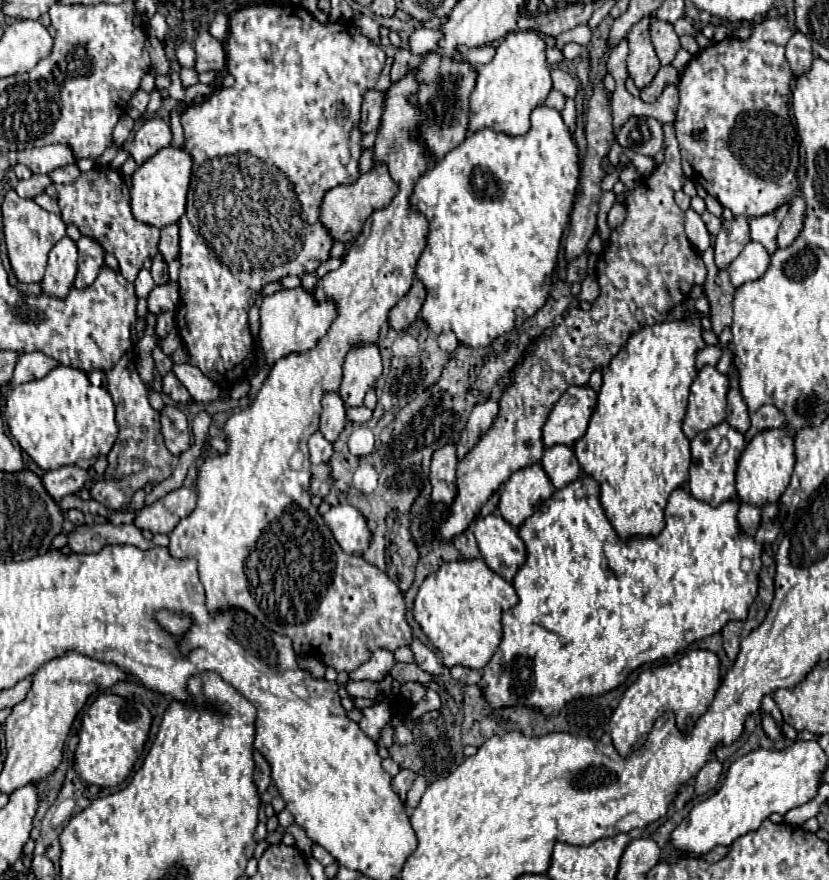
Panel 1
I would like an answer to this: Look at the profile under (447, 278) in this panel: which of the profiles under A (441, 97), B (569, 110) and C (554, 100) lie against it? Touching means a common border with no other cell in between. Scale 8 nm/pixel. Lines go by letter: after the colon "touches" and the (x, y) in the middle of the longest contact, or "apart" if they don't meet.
A: touches (452, 148)
B: touches (564, 123)
C: touches (551, 107)

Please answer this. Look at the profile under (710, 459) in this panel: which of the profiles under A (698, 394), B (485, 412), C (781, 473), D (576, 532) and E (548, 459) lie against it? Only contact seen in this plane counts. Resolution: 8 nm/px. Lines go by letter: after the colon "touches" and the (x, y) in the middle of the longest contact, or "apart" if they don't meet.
A: touches (707, 428)
B: apart
C: touches (736, 470)
D: touches (706, 502)
E: apart

